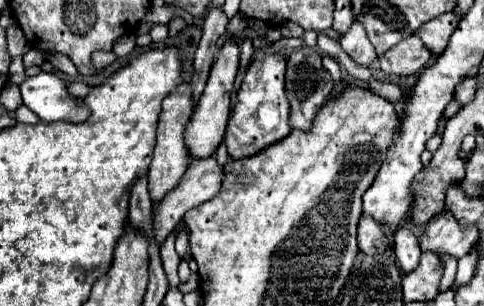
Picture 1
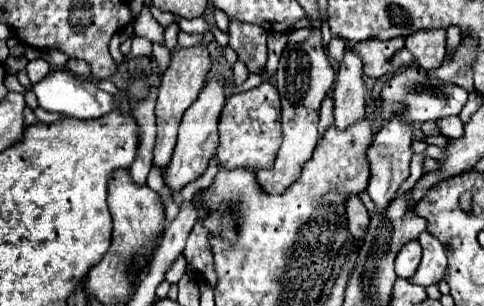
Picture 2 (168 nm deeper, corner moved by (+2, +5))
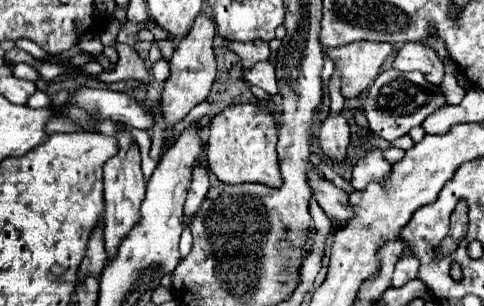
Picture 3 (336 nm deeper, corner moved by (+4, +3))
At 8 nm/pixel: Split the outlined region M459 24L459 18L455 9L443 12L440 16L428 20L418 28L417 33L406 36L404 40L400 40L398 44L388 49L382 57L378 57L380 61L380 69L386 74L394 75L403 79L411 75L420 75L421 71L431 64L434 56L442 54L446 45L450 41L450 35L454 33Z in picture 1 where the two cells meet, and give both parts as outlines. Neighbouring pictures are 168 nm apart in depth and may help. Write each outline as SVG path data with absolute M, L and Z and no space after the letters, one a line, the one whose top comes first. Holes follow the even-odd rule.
M455 9L443 12L440 16L428 20L418 28L418 36L429 48L434 56L442 54L450 41L450 35L454 33L459 24L459 18Z
M418 33L406 36L404 40L388 49L382 57L378 57L380 69L400 79L420 75L433 59L434 55L425 47Z

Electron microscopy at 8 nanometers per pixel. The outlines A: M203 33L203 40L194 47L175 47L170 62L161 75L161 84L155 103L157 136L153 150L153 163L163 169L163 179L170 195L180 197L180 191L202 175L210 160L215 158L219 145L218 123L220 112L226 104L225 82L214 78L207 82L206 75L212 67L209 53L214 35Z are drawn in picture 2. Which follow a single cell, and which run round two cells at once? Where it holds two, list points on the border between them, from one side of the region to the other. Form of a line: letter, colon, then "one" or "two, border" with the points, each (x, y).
A: two, border (207, 82), (197, 94), (195, 100), (183, 113), (169, 163), (163, 169)

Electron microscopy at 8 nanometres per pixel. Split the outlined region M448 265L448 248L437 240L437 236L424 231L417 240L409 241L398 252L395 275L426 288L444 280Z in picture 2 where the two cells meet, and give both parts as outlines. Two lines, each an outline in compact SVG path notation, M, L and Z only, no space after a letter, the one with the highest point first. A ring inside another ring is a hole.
M422 232L417 239L421 246L421 263L410 278L410 283L424 288L429 285L439 284L444 280L444 272L449 265L448 248L437 240L437 236L430 235L429 232Z
M411 240L403 245L395 260L395 275L397 275L397 278L410 280L418 270L421 255L421 246L417 240Z

